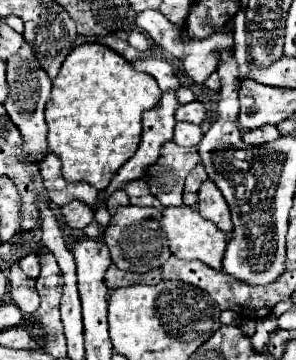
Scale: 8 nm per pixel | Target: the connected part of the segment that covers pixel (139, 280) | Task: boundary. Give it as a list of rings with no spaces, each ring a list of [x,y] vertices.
[[[114,264],[110,266],[108,270],[108,288],[110,290],[116,290],[116,288],[122,288],[122,286],[132,286],[132,284],[158,284],[162,280],[162,270],[156,268],[152,270],[152,276],[150,274],[130,274],[130,272],[122,272],[118,270]]]

